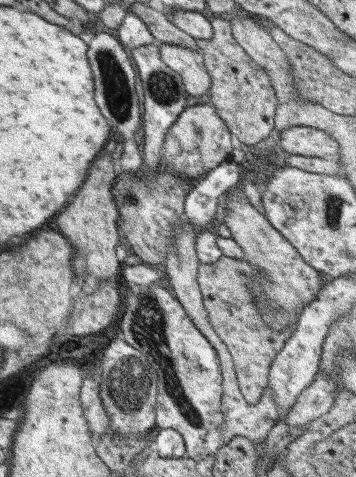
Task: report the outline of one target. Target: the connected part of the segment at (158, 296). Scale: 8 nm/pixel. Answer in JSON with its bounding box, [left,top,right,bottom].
[119,284,224,461]

